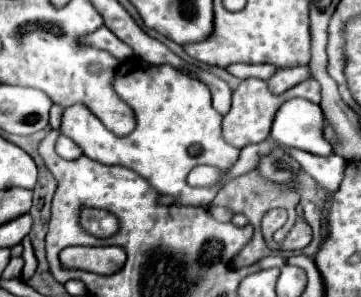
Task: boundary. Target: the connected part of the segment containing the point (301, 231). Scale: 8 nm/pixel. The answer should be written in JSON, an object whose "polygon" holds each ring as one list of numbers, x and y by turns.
{"polygon":[[297,208,297,214,299,214,299,218,297,218,295,226,289,230,289,234,285,236,285,240,281,244,283,250,301,250,311,242,311,226,305,222,303,210]]}

